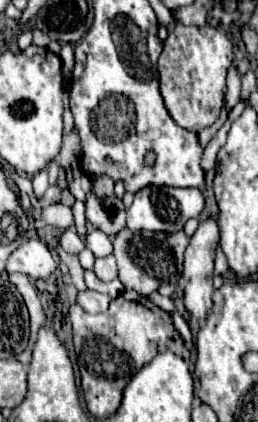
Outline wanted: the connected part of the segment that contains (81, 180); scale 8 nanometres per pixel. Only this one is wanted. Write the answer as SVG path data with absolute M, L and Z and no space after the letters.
M83 173L81 177L76 178L69 183L69 190L75 199L85 203L87 194L91 191L90 178Z

